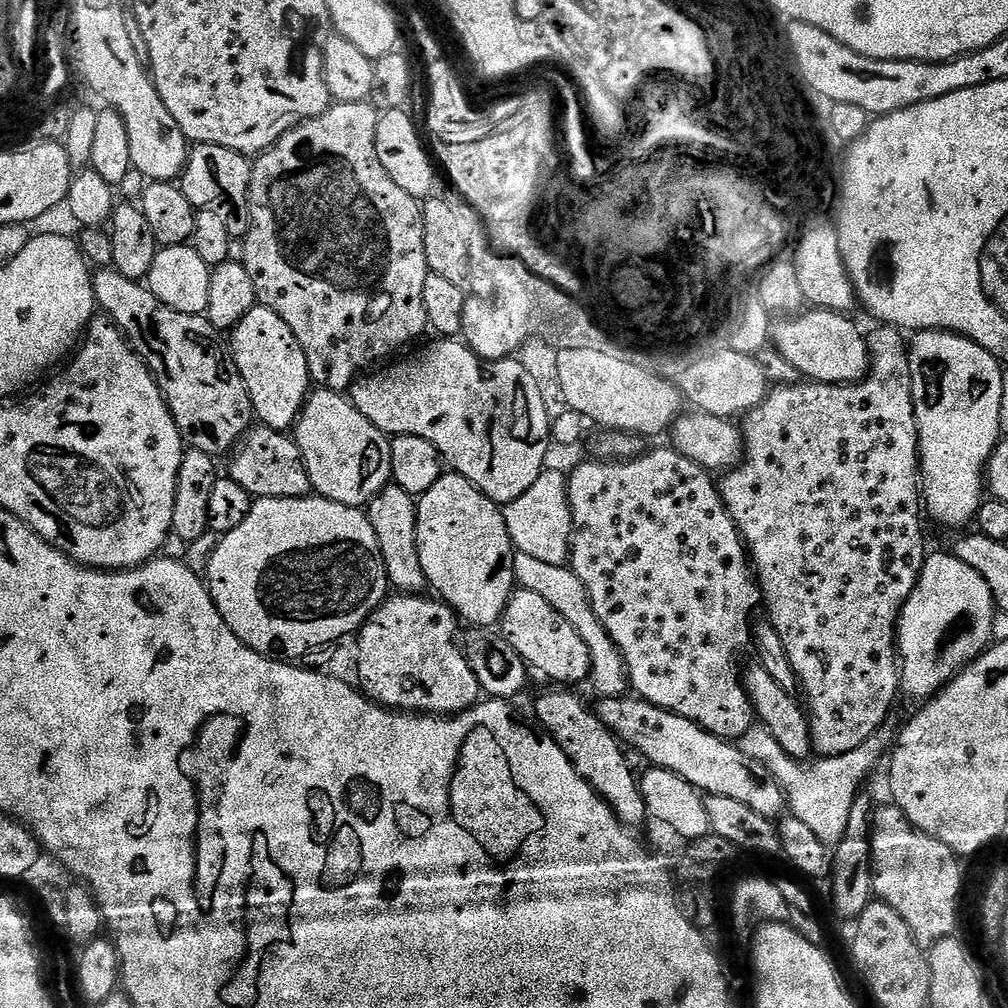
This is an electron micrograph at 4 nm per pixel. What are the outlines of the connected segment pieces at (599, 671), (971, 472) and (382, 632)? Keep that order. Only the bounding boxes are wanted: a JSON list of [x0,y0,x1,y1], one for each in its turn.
[[515,551,630,698],[920,330,1006,524],[358,594,482,714]]

